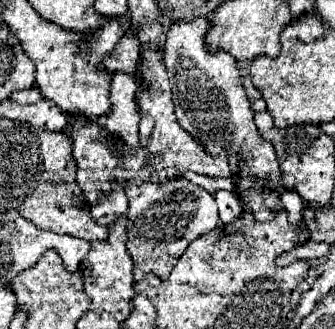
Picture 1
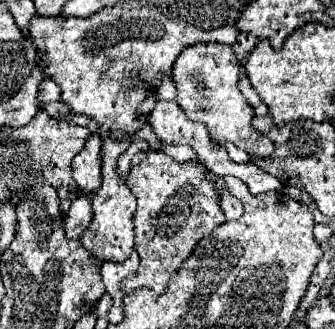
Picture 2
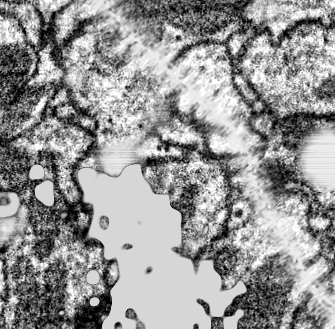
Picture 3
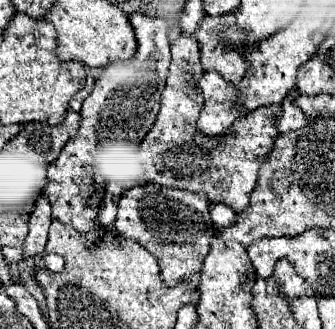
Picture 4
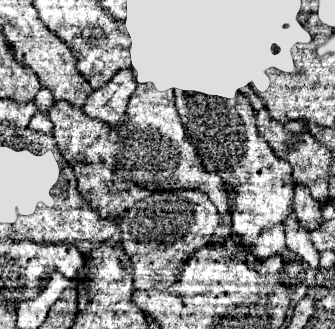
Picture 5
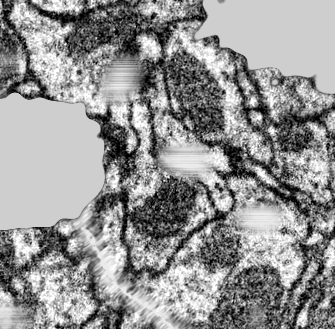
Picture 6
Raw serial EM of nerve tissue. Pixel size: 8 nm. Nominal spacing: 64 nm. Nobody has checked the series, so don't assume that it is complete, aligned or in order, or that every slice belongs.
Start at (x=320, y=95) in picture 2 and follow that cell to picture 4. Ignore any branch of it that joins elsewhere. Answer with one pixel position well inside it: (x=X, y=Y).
(x=22, y=79)

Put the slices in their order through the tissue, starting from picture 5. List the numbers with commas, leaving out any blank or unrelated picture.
5, 4, 1, 6, 2, 3

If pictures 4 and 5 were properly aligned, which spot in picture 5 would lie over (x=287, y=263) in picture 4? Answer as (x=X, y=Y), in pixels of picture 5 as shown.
(x=47, y=263)

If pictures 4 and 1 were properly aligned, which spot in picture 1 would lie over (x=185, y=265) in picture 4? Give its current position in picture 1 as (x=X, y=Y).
(x=149, y=265)

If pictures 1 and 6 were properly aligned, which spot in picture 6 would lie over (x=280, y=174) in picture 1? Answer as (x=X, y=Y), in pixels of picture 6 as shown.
(x=275, y=168)

